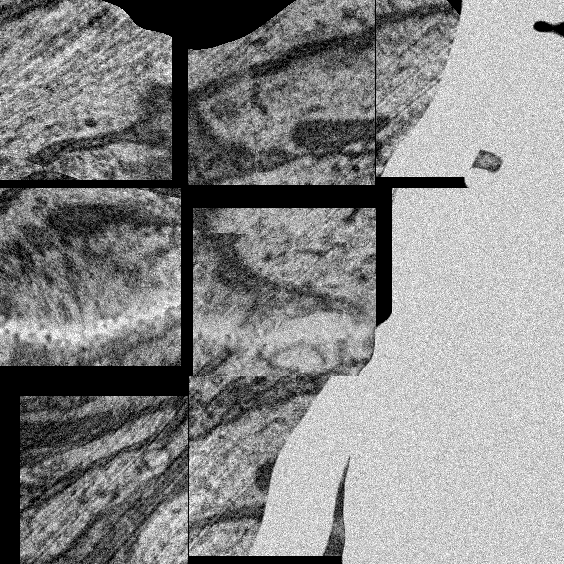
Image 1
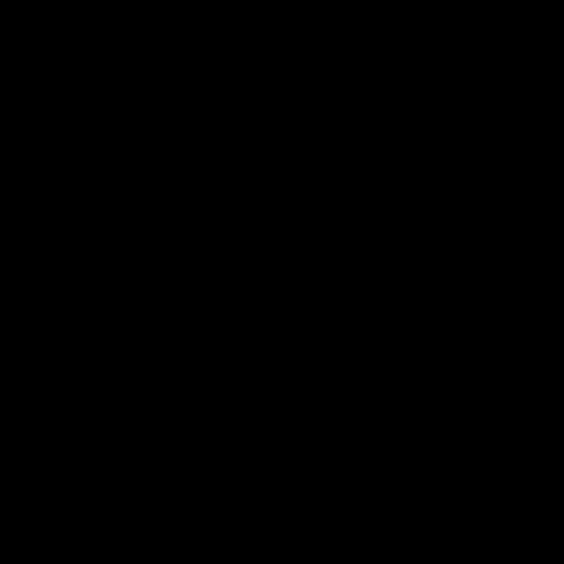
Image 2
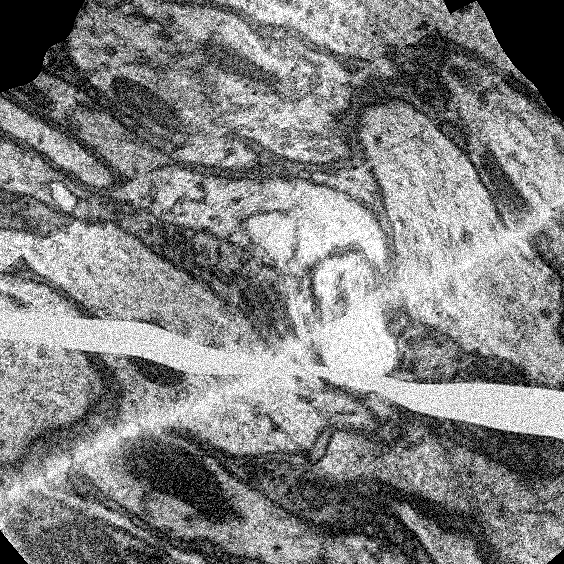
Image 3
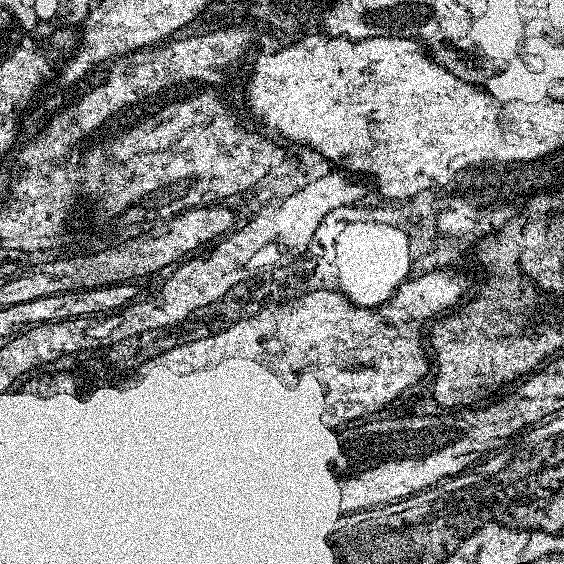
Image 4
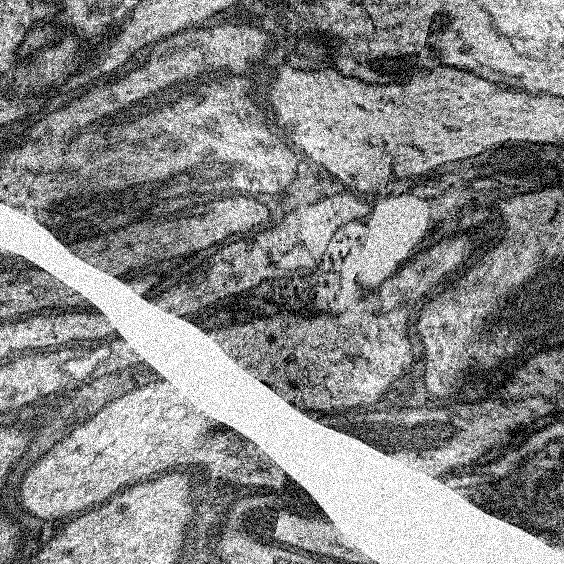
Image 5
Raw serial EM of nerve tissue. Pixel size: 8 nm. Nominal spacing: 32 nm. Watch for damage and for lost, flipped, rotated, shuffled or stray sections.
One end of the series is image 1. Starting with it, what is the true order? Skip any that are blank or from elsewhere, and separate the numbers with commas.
1, 3, 5, 4

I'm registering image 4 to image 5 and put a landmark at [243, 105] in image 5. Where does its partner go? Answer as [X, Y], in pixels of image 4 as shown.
[207, 115]

